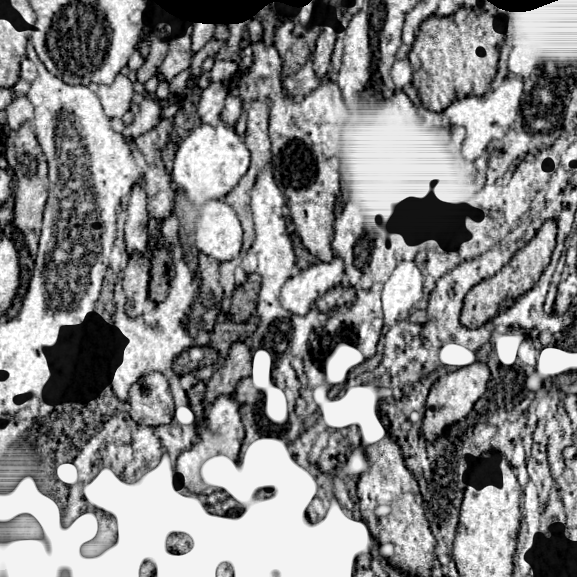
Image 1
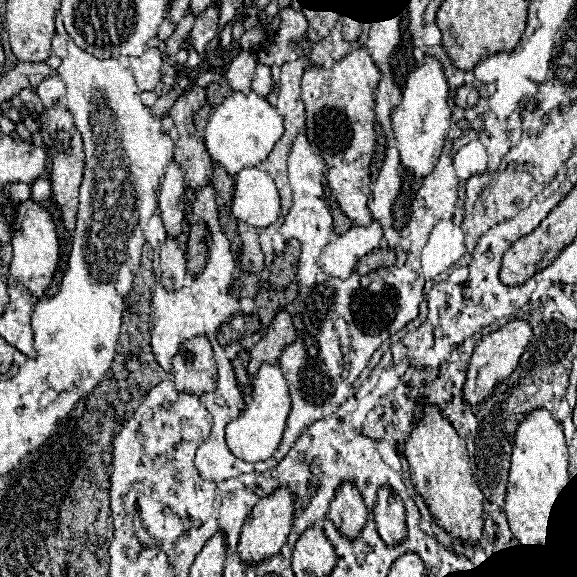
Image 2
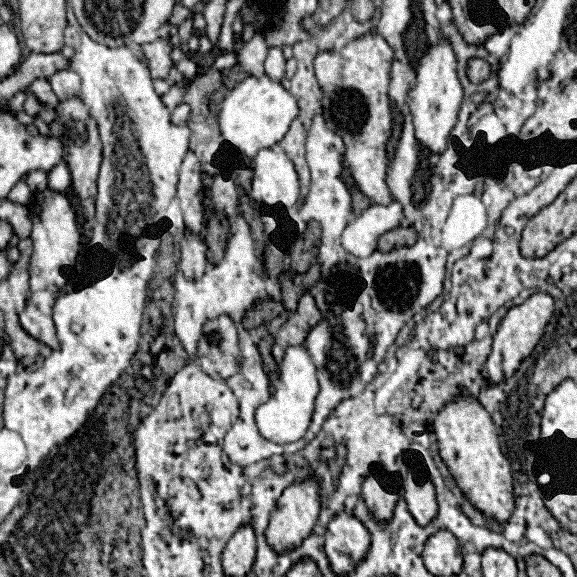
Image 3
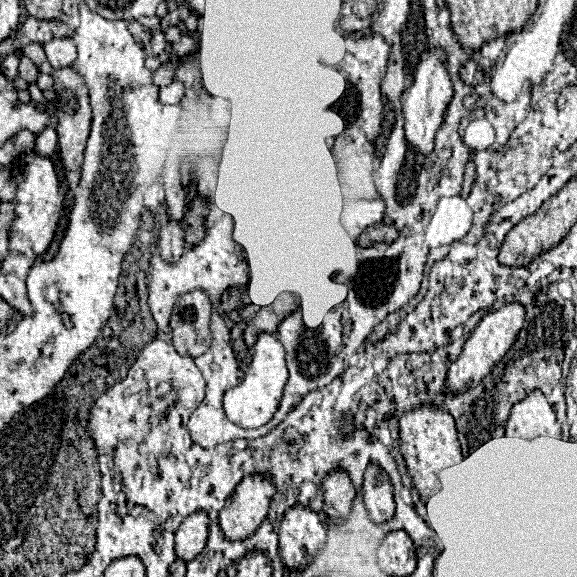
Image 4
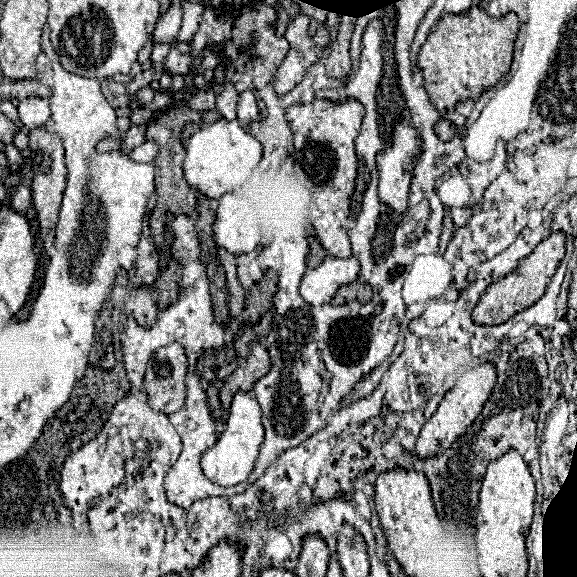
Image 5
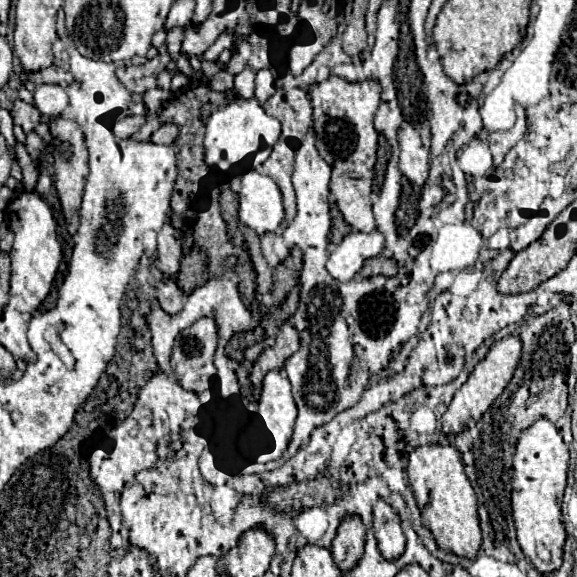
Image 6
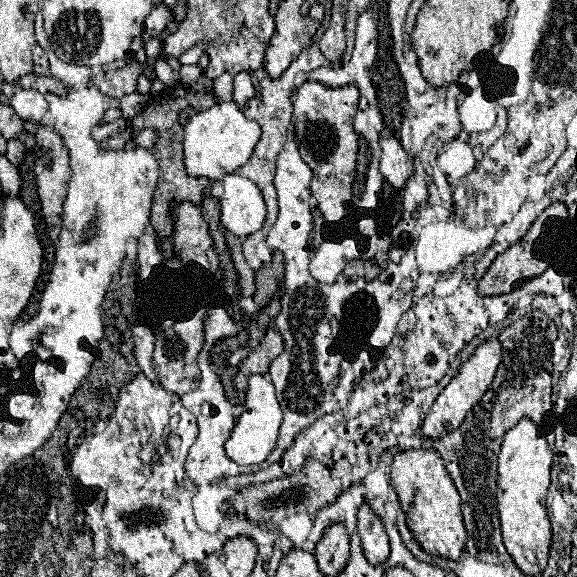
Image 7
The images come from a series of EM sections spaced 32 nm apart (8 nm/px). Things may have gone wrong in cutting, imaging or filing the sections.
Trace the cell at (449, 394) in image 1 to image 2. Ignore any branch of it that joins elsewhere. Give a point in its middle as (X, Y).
(497, 355)

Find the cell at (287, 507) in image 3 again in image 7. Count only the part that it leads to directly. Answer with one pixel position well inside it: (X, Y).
(228, 569)

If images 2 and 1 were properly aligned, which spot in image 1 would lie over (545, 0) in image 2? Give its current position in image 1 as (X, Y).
(517, 47)

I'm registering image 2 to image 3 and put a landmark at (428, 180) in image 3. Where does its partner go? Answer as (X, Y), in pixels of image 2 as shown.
(410, 205)

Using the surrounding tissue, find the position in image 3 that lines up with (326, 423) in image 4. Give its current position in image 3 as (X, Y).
(362, 433)

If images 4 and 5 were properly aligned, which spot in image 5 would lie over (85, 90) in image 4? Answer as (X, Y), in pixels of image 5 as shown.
(59, 148)

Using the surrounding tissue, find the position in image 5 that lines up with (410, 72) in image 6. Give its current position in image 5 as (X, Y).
(393, 101)

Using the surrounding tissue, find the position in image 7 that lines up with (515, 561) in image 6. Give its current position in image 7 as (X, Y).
(500, 560)

